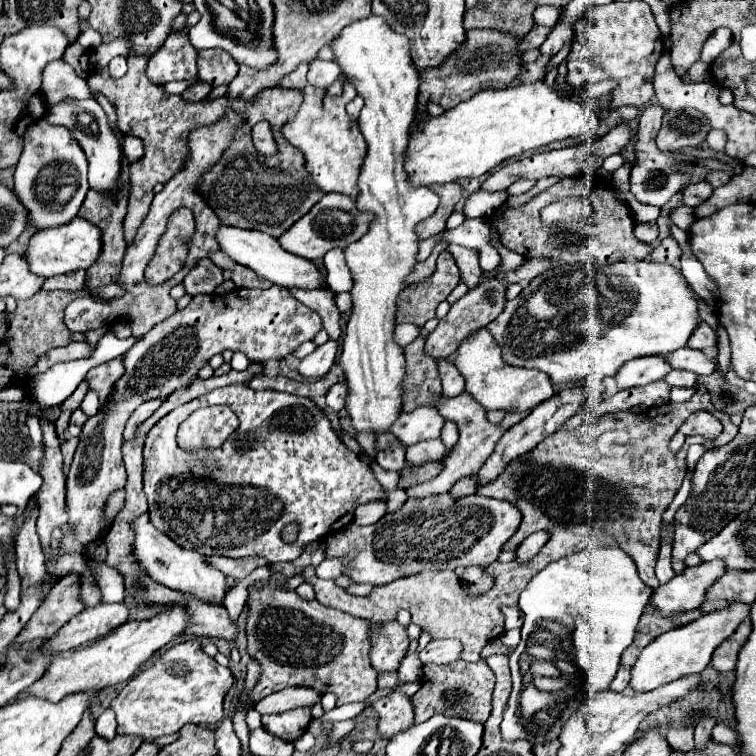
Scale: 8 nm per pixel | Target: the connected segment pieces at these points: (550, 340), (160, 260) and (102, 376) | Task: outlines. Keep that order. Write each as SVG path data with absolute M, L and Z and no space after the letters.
M632 260L632 262L614 262L610 266L588 264L588 262L586 264L572 264L572 266L568 266L568 264L554 266L554 268L546 270L546 272L542 272L540 276L536 276L516 298L506 300L504 312L492 324L488 324L486 328L496 338L496 344L500 346L502 358L504 358L506 364L520 366L520 368L542 370L542 372L546 372L552 378L552 382L566 384L566 382L580 382L580 380L586 380L586 378L608 378L608 376L614 376L618 372L618 368L622 364L626 364L628 360L632 360L632 358L640 358L640 356L666 356L666 354L686 346L686 342L688 342L688 338L694 332L698 322L700 322L700 318L698 318L698 298L690 290L690 286L686 284L686 280L682 278L682 274L676 268L672 268L670 264Z
M180 208L170 214L168 228L162 234L158 248L144 272L148 284L162 284L184 266L188 254L186 240L192 236L192 232L194 232L194 216L188 208Z
M118 356L110 362L104 362L86 374L86 382L88 382L90 390L98 392L100 406L110 398L120 376L124 376L124 356Z

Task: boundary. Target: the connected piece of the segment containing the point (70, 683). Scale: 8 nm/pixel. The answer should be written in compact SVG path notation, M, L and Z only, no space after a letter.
M168 608L160 612L158 616L142 622L126 622L120 628L114 628L106 636L96 638L92 644L82 644L72 650L60 652L52 658L48 664L46 672L42 674L40 680L36 680L30 688L24 690L24 694L16 696L12 702L18 702L26 696L36 696L48 702L60 702L64 696L76 694L76 692L100 692L108 686L114 686L118 682L130 680L136 670L162 646L166 646L172 638L180 636L184 626L188 624L188 612L184 608Z

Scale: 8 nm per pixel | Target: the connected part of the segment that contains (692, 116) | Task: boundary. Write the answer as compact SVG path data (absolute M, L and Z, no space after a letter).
M694 108L666 110L656 144L664 152L680 152L686 146L700 146L710 132L708 118Z

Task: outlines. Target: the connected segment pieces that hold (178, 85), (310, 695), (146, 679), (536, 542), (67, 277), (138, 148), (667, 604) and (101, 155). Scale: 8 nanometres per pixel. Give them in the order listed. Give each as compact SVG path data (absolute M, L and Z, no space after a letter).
M196 78L196 80L192 80L192 82L180 82L180 80L174 80L174 82L170 82L170 84L164 84L164 88L166 88L166 92L168 94L182 94L184 92L184 88L190 88L192 84L196 84L196 82L200 82L200 78Z
M284 688L284 690L260 700L260 714L286 712L290 708L310 706L316 702L320 702L320 694L312 692L312 688Z
M186 640L170 646L152 668L136 674L126 688L112 700L116 712L118 734L136 734L146 742L178 732L184 724L216 724L222 720L222 702L230 690L234 676L230 668L220 666L202 652L198 640Z
M534 532L534 534L530 534L530 536L520 544L516 560L526 562L526 560L534 558L534 556L536 556L536 552L540 552L540 548L546 544L546 540L548 540L548 538L550 538L550 534L548 534L548 532Z
M74 270L74 272L62 274L62 276L54 276L54 278L44 280L44 284L42 284L42 290L70 290L70 292L76 292L76 290L84 290L84 288L86 288L85 270Z
M126 136L124 138L124 154L130 162L136 162L144 154L144 142L136 136Z
M722 560L702 562L694 568L686 568L682 574L676 574L670 582L658 586L652 592L648 606L654 606L658 612L662 612L662 616L672 616L700 608L706 590L722 574L724 574Z
M72 100L72 102L58 102L54 106L48 106L50 114L44 116L46 122L50 124L62 124L64 128L68 128L72 132L72 136L78 140L78 144L82 146L86 158L88 158L88 180L90 180L90 188L94 188L96 192L116 192L120 188L120 170L122 170L122 152L120 152L120 144L108 124L106 112L102 110L102 106L94 100Z

